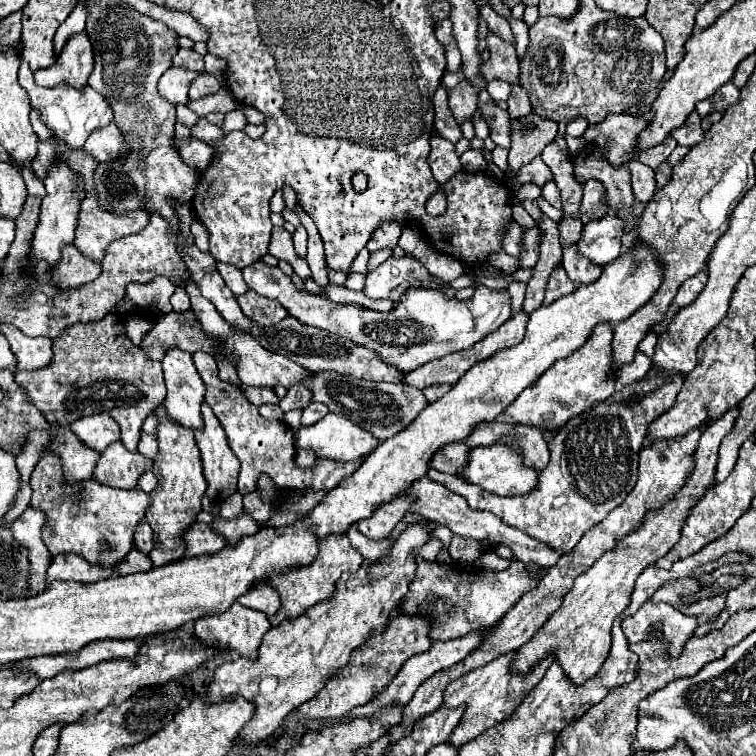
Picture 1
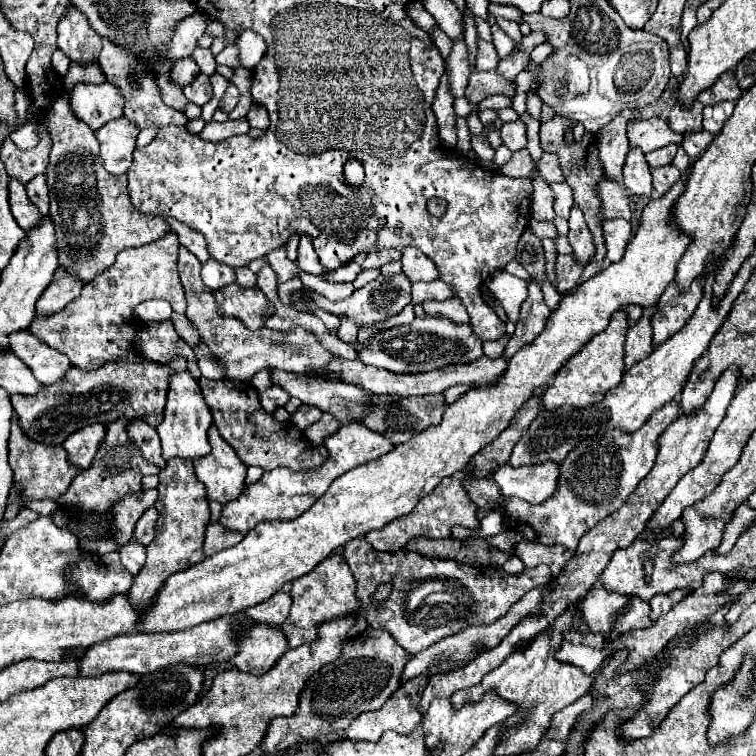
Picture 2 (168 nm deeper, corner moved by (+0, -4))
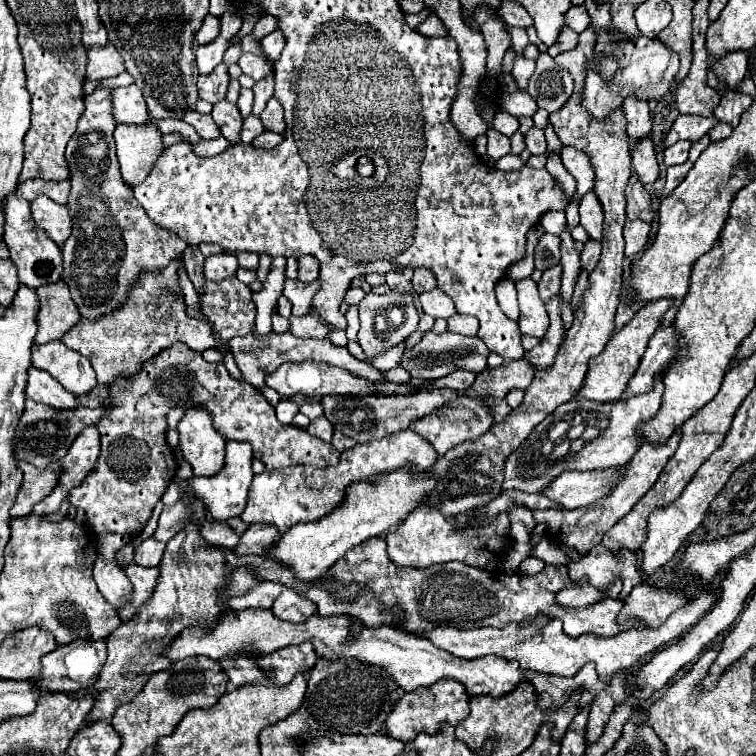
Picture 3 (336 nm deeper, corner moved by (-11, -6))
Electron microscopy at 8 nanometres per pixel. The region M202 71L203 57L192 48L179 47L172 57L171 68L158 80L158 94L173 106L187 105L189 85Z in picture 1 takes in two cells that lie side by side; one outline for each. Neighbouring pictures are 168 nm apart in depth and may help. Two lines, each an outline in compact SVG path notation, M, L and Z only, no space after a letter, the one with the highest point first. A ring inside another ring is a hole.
M179 47L175 56L172 57L171 68L173 67L201 73L204 71L203 57L192 48Z
M168 68L158 80L158 94L173 106L187 105L189 85L198 74L185 68Z

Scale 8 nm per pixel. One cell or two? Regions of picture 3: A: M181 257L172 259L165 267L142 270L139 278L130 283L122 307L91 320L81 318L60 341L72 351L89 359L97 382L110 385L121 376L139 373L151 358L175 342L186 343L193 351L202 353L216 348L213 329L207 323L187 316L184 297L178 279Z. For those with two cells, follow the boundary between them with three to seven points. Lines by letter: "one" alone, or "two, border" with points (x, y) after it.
A: one

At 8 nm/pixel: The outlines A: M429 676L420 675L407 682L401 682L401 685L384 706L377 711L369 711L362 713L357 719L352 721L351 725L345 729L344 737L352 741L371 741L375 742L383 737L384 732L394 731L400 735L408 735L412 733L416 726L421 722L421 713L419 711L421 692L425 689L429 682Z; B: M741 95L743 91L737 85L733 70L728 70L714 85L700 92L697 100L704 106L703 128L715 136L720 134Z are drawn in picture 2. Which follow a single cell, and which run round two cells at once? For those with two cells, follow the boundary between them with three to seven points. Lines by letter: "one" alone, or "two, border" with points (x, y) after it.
A: one
B: two, border (736, 100), (719, 100), (715, 104), (704, 106)

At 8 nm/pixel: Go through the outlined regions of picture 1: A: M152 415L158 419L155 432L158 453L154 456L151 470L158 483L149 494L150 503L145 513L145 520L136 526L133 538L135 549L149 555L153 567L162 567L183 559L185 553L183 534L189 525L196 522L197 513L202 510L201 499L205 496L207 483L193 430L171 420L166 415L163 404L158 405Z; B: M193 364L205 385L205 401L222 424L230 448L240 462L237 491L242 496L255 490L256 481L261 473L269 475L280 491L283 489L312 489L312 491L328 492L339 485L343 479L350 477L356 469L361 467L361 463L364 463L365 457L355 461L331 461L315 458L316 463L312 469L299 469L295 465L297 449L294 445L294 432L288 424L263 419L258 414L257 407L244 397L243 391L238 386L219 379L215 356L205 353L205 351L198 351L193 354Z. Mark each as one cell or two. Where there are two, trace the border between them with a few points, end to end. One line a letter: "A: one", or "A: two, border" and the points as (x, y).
A: two, border (145, 519), (152, 531), (154, 541), (154, 546), (149, 554)
B: one

